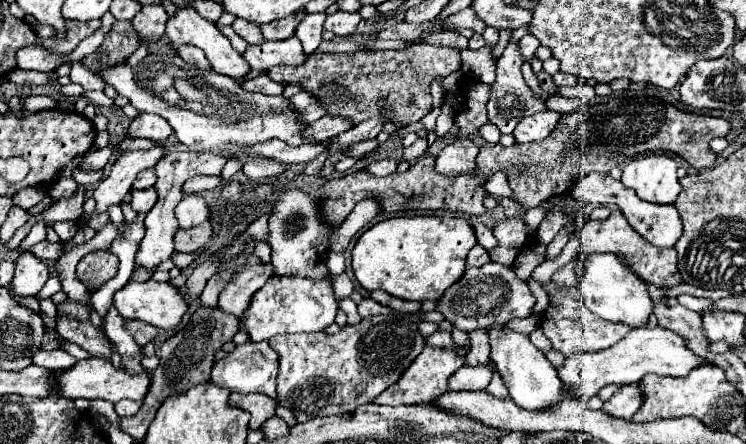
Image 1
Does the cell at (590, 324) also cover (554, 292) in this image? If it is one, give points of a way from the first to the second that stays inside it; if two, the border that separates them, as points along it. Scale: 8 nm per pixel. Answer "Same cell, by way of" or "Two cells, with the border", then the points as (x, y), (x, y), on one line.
Same cell, by way of (579, 312), (568, 309)

